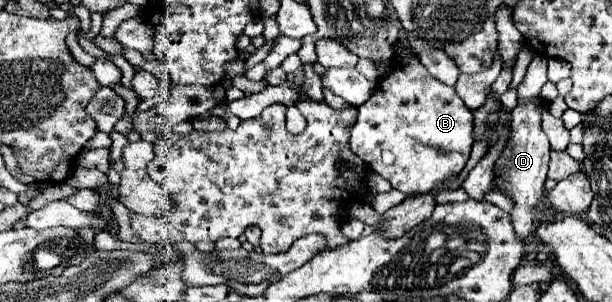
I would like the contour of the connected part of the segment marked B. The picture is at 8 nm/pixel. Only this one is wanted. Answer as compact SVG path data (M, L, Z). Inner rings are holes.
M396 43L394 47L394 67L384 75L376 87L376 93L358 107L360 117L358 123L352 127L350 135L350 151L358 155L374 173L382 175L390 185L406 195L414 193L428 193L448 181L454 175L460 175L460 171L466 167L466 161L470 157L472 149L472 111L464 105L464 101L456 95L454 87L446 87L444 83L438 83L422 63L412 57L400 57L398 49L402 45ZM388 153L394 157L392 163L388 163Z

